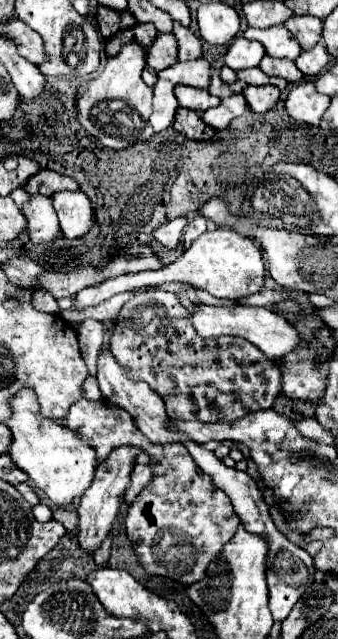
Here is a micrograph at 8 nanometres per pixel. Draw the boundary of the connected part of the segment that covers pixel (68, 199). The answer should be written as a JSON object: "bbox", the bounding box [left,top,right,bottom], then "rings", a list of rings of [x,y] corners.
{"bbox":[51,190,93,240],"rings":[[[81,190],[55,194],[55,198],[51,198],[51,200],[53,200],[53,208],[59,216],[59,224],[61,224],[65,238],[71,238],[71,240],[81,238],[91,230],[93,206]]]}

